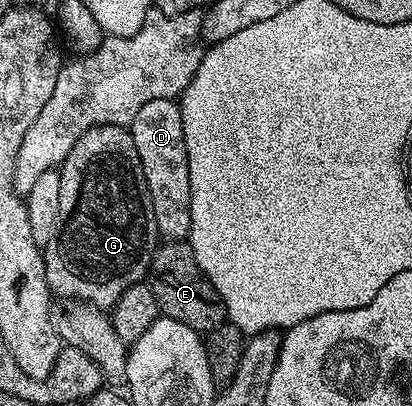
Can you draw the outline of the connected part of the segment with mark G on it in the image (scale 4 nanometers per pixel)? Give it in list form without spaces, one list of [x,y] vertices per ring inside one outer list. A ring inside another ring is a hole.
[[[97,125],[84,131],[60,166],[60,223],[56,223],[56,235],[52,235],[44,247],[46,278],[51,294],[55,298],[85,301],[88,305],[109,311],[128,287],[139,284],[149,274],[150,261],[159,244],[148,183],[129,128],[124,125]]]

